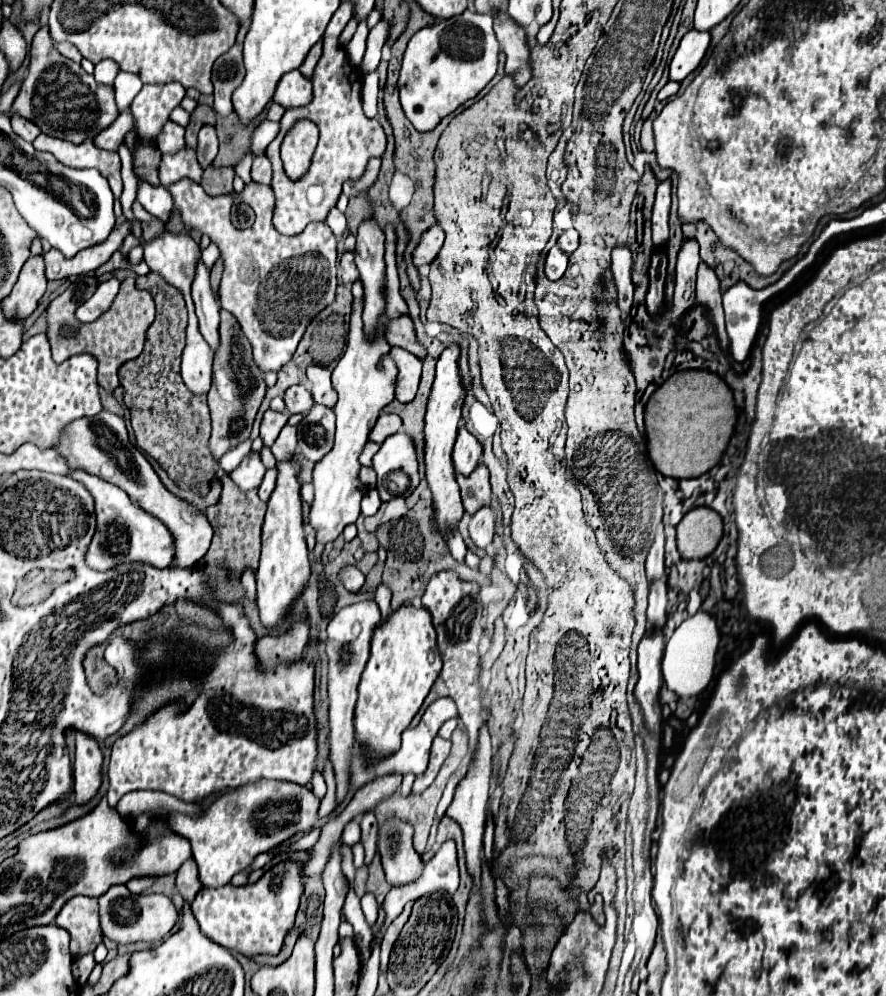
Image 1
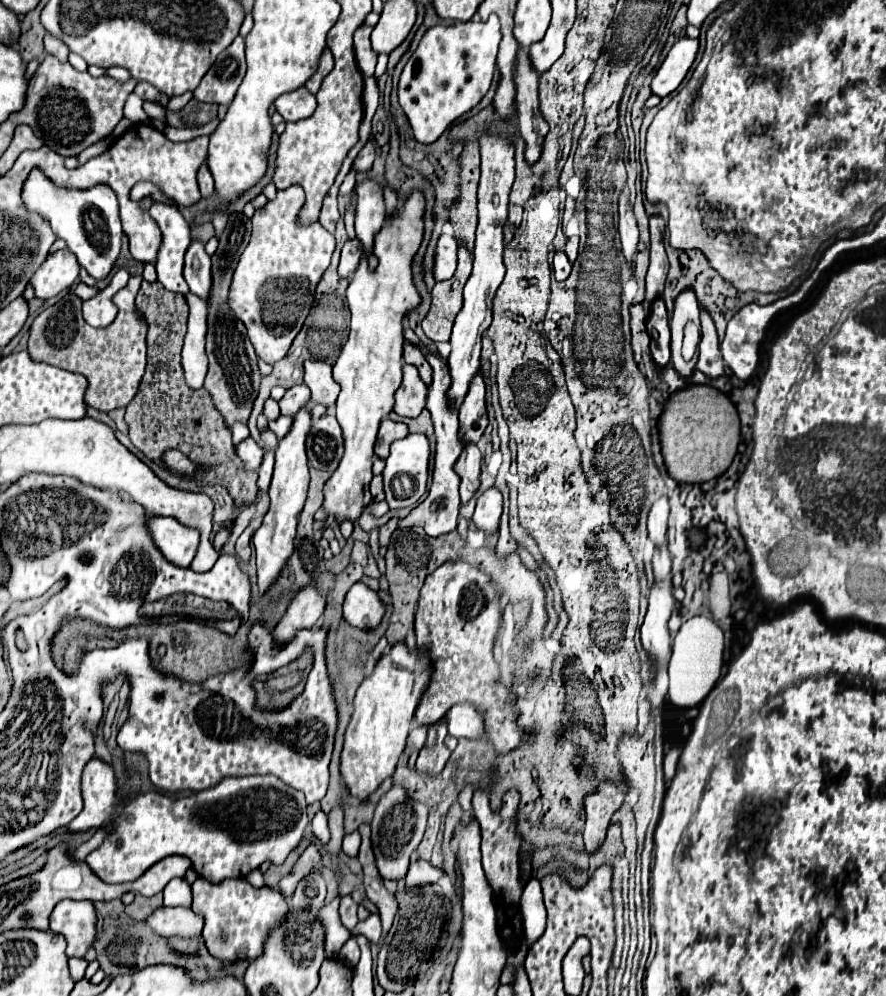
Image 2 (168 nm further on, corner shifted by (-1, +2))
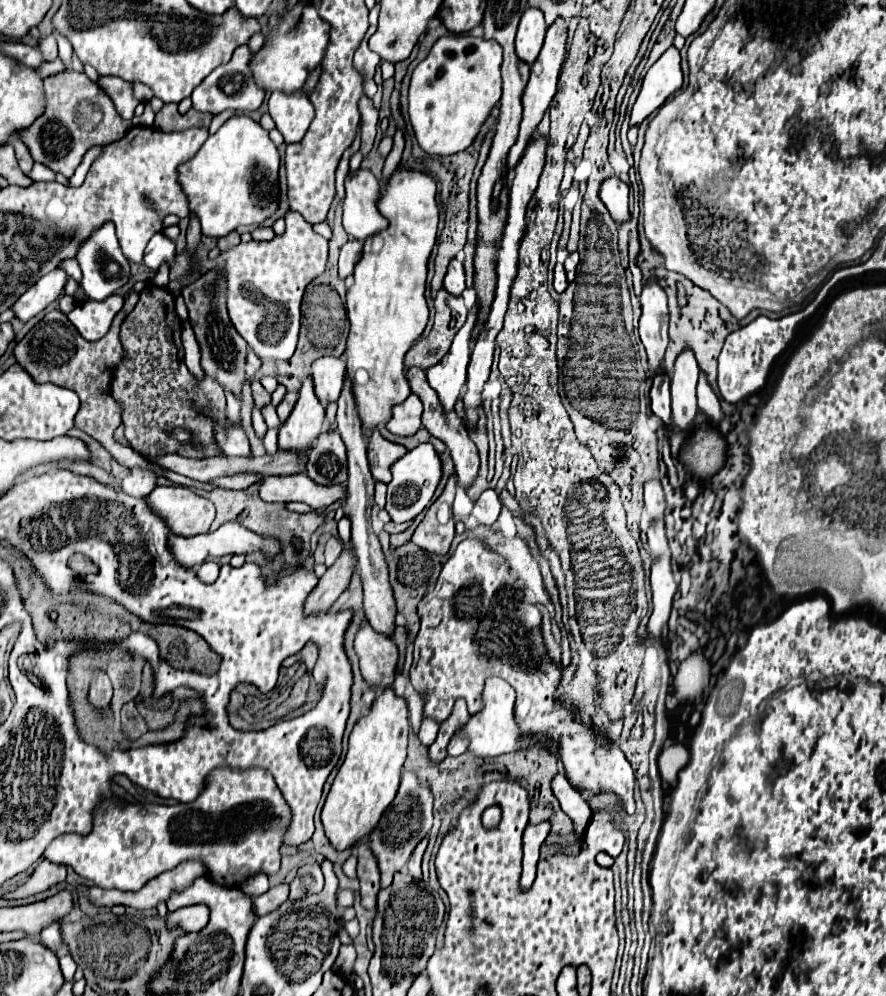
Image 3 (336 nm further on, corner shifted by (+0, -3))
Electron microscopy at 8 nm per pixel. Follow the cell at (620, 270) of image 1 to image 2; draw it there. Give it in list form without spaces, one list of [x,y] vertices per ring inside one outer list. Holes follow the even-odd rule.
[[[621,195],[621,199],[619,199],[619,235],[621,235],[621,251],[627,259],[627,263],[631,265],[631,261],[635,259],[635,253],[637,253],[639,231],[637,231],[633,211],[631,211],[625,195]]]

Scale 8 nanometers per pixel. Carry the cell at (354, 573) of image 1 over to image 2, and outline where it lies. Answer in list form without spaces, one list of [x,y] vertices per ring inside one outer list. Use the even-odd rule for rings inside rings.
[[[355,583],[343,601],[343,615],[349,625],[359,629],[373,629],[379,625],[385,607],[377,593],[365,583]]]

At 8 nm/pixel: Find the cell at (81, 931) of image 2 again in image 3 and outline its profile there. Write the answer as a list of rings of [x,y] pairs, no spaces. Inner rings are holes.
[[[52,922],[48,928],[44,928],[40,932],[40,942],[50,948],[52,952],[58,952],[64,944],[62,944],[62,936],[60,936],[60,924],[58,922]]]

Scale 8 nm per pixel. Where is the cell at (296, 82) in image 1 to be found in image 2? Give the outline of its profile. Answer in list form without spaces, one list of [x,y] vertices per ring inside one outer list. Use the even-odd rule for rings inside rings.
[[[303,85],[303,87],[297,87],[295,91],[279,95],[275,99],[275,107],[285,121],[299,121],[315,111],[317,101],[315,101],[315,95],[309,93],[307,87]]]

